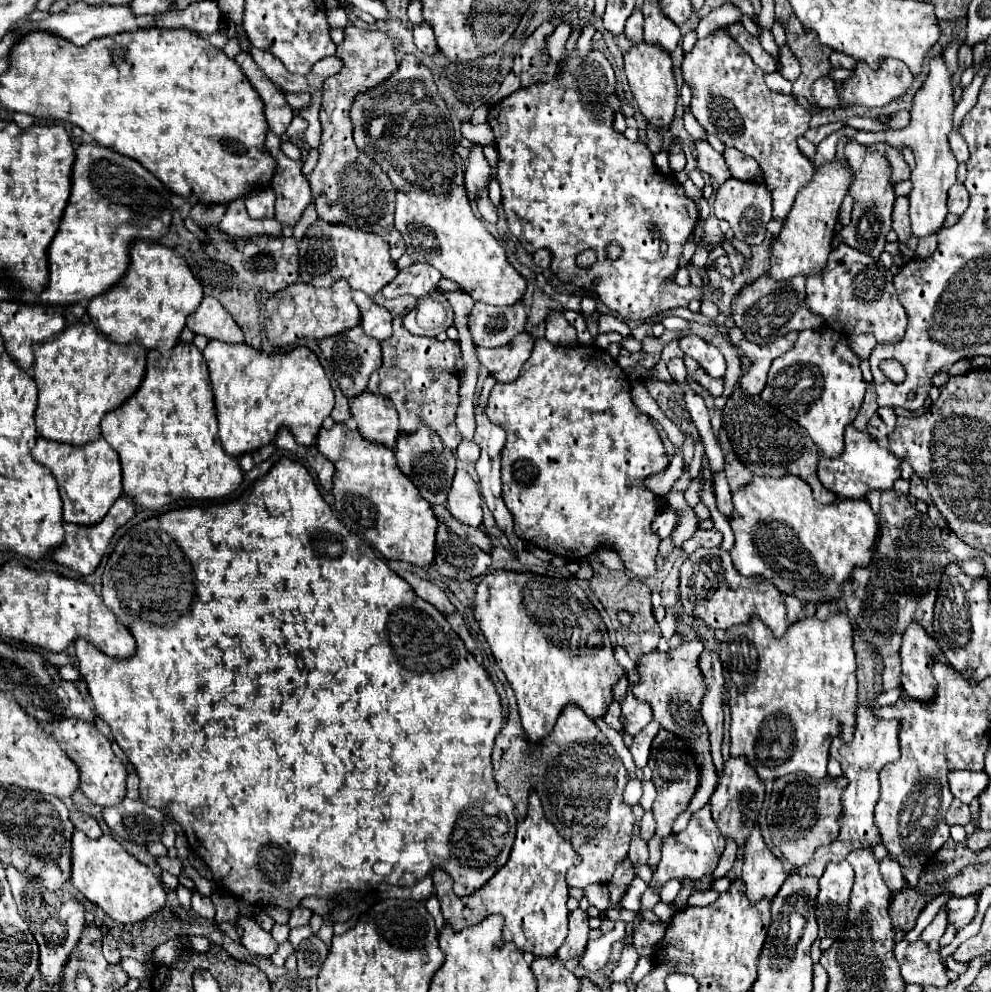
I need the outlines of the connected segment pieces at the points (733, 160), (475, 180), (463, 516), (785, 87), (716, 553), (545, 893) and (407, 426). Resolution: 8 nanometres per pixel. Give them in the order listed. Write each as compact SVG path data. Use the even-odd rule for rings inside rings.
M730 147L724 149L724 159L728 163L728 169L732 173L732 177L748 181L748 179L762 179L762 169L758 167L758 163L754 159L750 159L748 155L742 155Z
M474 145L472 153L470 153L470 163L464 171L466 177L466 191L470 197L470 203L478 201L478 195L482 189L488 187L488 177L490 177L490 165L482 155L482 147Z
M456 471L448 493L448 511L470 527L482 527L482 497L468 471Z
M774 71L774 73L770 73L768 75L768 87L772 89L772 91L776 91L776 93L792 93L792 83L790 81L786 81L778 71Z
M722 547L698 549L686 557L680 567L680 601L684 613L702 619L714 629L728 629L738 623L748 623L754 615L760 617L778 637L782 637L788 627L782 593L772 583L766 583L766 579L738 575L730 553Z
M534 791L534 793L530 793L528 813L518 823L516 841L514 841L510 859L506 861L506 867L502 867L502 871L498 871L498 875L494 875L474 895L468 895L468 897L454 895L454 891L452 891L452 877L446 875L446 871L442 871L442 869L434 869L432 871L434 893L438 893L438 899L442 901L442 915L446 919L446 923L450 927L454 927L456 931L480 923L490 913L502 913L504 919L506 919L506 923L504 923L504 939L506 941L512 941L518 949L530 951L536 957L552 957L552 955L556 955L558 947L564 943L566 933L568 933L568 907L566 907L566 901L568 901L568 885L566 885L566 871L576 861L578 861L578 853L574 851L572 843L568 839L562 839L558 835L556 827L542 815L540 797Z
M396 317L392 337L382 341L382 367L370 375L368 391L392 399L400 415L400 431L412 433L418 423L424 421L432 431L440 435L448 449L456 451L462 441L462 435L454 423L460 383L456 361L460 357L462 353L456 341L438 341L436 337L410 335L410 331L402 327L402 317Z

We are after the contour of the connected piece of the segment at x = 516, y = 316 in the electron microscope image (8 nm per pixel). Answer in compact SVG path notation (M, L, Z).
M522 301L506 311L486 309L486 303L476 303L468 315L472 339L480 347L502 347L526 327L526 311Z

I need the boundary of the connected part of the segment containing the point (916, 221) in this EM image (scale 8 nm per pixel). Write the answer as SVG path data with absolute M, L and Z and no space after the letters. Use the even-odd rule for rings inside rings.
M938 53L936 57L930 59L930 73L924 81L924 85L914 93L912 107L910 107L910 125L904 127L902 131L882 131L882 133L866 133L866 131L856 131L856 129L842 129L842 135L848 139L856 139L864 145L872 143L890 143L894 149L904 151L910 149L916 159L916 167L912 169L910 181L912 181L912 191L910 191L910 221L912 221L912 235L916 237L926 237L930 233L936 233L944 219L946 219L946 193L948 189L956 183L956 157L950 149L948 135L952 131L952 113L956 107L956 101L952 97L954 87L952 87L952 73L946 67L944 55Z

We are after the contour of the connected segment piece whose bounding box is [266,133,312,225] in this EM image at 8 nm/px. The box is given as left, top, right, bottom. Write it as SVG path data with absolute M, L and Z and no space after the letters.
M268 133L266 149L276 159L276 171L270 183L276 193L276 219L294 225L312 201L310 185L302 175L302 163L290 161L280 151L280 137L274 133Z

